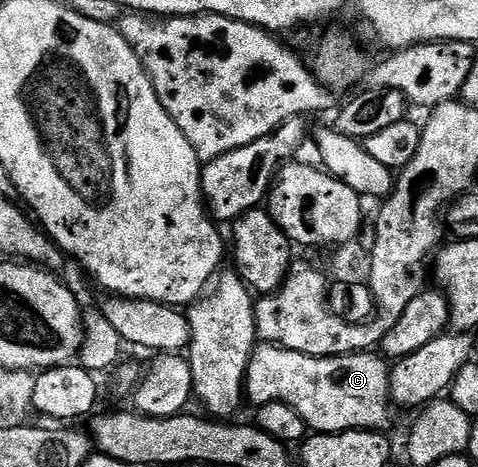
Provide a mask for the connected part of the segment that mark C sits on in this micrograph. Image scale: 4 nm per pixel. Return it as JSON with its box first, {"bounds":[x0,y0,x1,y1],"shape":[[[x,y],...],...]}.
{"bounds":[245,343,395,434],"shape":[[[262,343],[253,349],[249,375],[245,377],[247,400],[253,406],[267,402],[283,402],[303,418],[306,429],[317,434],[351,432],[354,430],[385,430],[393,416],[395,405],[389,393],[390,365],[376,351],[358,352],[351,356],[308,356],[295,350]]]}

